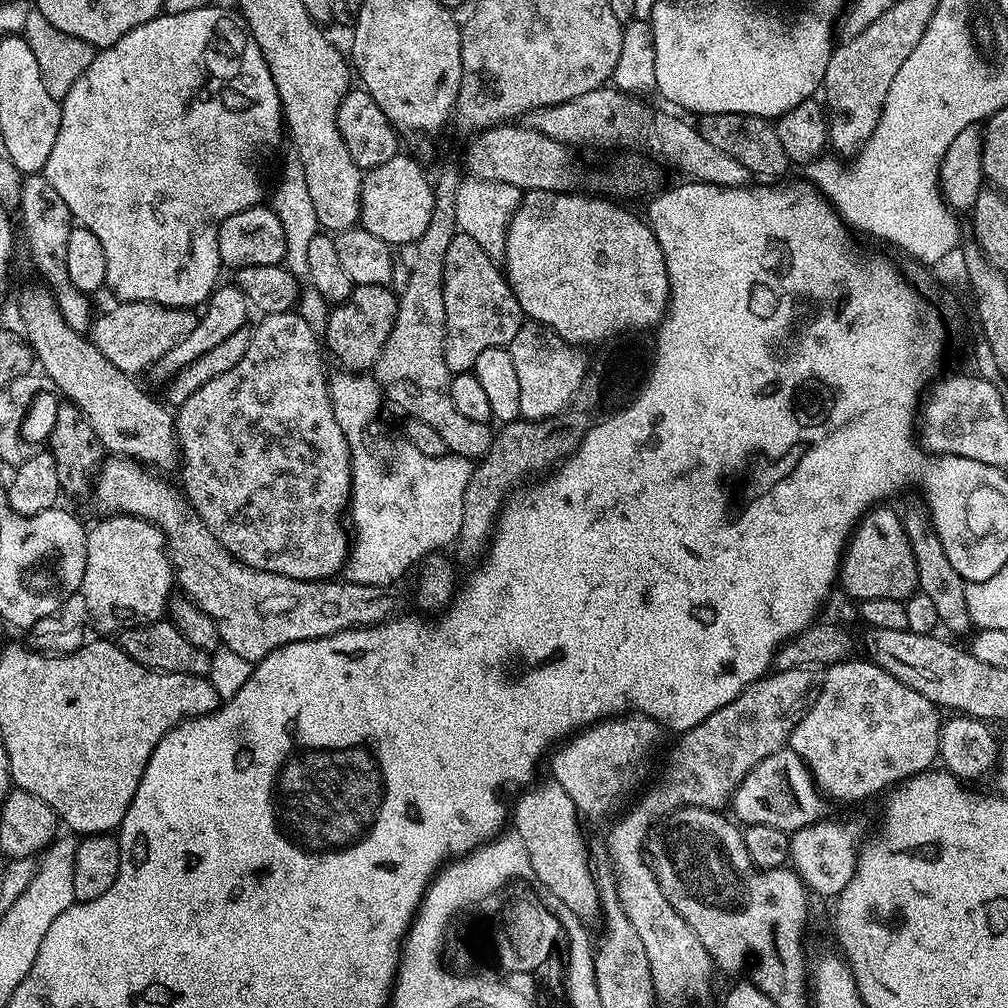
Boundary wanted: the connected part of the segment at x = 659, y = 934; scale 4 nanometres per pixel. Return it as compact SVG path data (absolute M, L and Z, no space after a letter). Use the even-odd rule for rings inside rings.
M811 667L798 669L782 669L773 671L759 680L755 680L734 702L722 706L722 710L714 710L710 718L706 718L698 726L687 728L679 733L676 745L668 752L664 760L664 769L656 780L656 785L613 826L608 832L606 847L608 849L608 862L612 866L616 877L616 893L618 902L622 902L622 910L626 918L630 918L638 938L642 938L642 947L646 949L646 958L650 960L650 978L654 982L657 1001L664 1000L704 1000L712 988L712 972L714 965L706 946L698 942L698 934L686 926L682 914L666 902L666 894L662 894L662 886L658 886L658 878L654 874L651 863L646 859L646 845L648 833L657 824L663 821L674 810L679 808L715 808L723 809L738 790L742 778L762 758L774 754L779 748L787 745L792 736L794 726L802 722L808 713L808 708L816 698L818 691L818 676Z

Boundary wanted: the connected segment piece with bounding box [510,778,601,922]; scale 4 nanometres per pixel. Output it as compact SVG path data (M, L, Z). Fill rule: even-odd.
M551 778L539 780L537 779L535 783L525 787L519 793L521 796L516 800L516 809L513 807L510 812L511 827L522 838L522 846L526 846L526 854L530 854L530 866L534 874L538 876L538 882L542 882L542 886L550 890L554 898L558 898L558 902L563 902L579 920L591 922L595 916L597 919L601 915L600 891L596 885L590 859L590 844L589 841L584 841L584 832L580 829L582 813L576 809L574 802L570 799L570 794L562 790L557 780Z

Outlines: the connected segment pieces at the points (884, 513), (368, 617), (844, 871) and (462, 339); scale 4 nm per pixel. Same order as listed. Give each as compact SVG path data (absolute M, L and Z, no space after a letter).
M877 506L865 515L856 526L840 562L839 587L844 587L843 595L859 602L866 598L894 598L907 602L917 595L918 566L914 560L914 550L904 529L901 513L892 506Z
M112 456L105 459L96 475L94 497L101 513L137 516L159 526L168 544L175 583L189 600L210 614L223 647L259 662L287 644L317 640L351 628L370 628L397 615L396 600L388 593L391 591L378 584L355 584L347 578L299 580L246 566L210 534L188 497L173 484L139 460Z
M831 818L819 820L816 824L811 824L810 826L800 828L798 831L791 833L788 852L790 864L809 893L815 894L815 892L817 892L820 896L835 898L840 895L842 890L846 890L846 882L850 882L850 878L854 878L856 853L858 851L856 839L858 839L859 836L860 828L854 821L840 820L835 824Z
M461 231L446 250L442 302L446 306L446 366L453 374L473 371L478 354L485 350L507 348L526 320L501 265L470 234Z

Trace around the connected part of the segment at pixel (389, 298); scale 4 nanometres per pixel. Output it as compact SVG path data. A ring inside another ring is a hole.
M355 285L350 298L335 305L328 313L328 324L322 333L323 343L336 355L341 369L363 373L376 363L386 338L396 321L398 296L391 287L382 285ZM328 343L328 344L327 344Z

